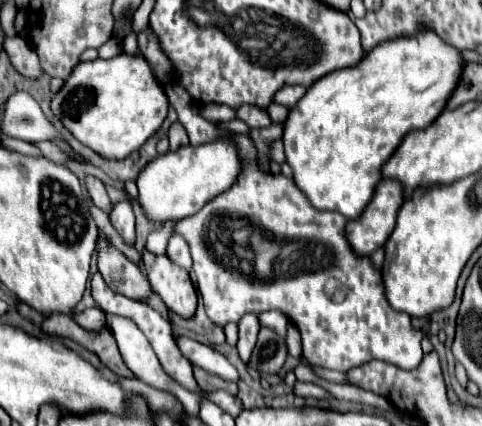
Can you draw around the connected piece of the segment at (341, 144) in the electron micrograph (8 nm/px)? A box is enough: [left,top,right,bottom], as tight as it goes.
[284,28,462,220]

